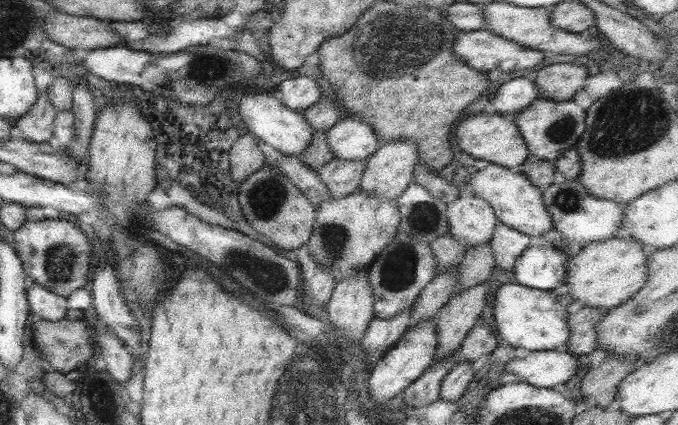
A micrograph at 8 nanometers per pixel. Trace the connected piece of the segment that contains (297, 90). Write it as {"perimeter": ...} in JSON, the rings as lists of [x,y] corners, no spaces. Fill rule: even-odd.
{"perimeter":[[[305,70],[300,71],[297,77],[283,80],[278,86],[281,104],[291,111],[302,112],[316,104],[321,96],[319,84],[308,76]]]}

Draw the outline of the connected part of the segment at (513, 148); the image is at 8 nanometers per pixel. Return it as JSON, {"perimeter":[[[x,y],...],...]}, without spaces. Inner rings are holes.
{"perimeter":[[[489,111],[477,113],[461,120],[455,127],[453,138],[457,146],[469,157],[479,158],[479,160],[485,160],[485,162],[503,166],[510,170],[519,168],[521,162],[529,155],[525,141],[521,140],[517,125],[511,117],[501,116]]]}

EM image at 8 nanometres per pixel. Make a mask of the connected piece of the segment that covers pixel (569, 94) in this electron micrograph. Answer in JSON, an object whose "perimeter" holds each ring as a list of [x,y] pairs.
{"perimeter":[[[561,59],[558,64],[545,66],[530,75],[532,82],[541,89],[546,98],[553,102],[571,101],[575,92],[586,84],[587,70],[583,66],[566,64]]]}

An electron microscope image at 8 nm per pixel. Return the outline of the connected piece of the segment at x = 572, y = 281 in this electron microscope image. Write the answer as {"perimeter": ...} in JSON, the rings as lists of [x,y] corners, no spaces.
{"perimeter":[[[623,235],[587,243],[565,264],[565,283],[569,284],[566,300],[580,301],[583,307],[604,310],[623,304],[645,284],[647,257],[635,239]]]}

